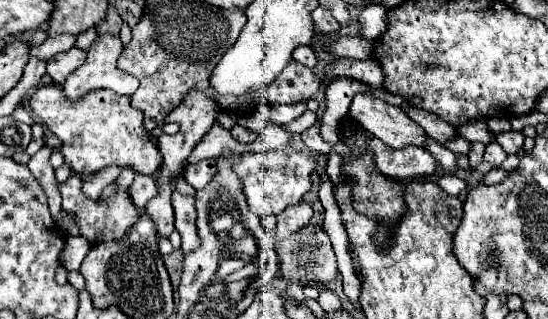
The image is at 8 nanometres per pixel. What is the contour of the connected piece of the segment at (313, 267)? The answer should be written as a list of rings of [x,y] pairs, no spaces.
[[[306,225],[298,233],[294,233],[294,237],[290,237],[290,241],[276,243],[276,253],[280,257],[280,275],[284,279],[290,279],[290,281],[314,285],[320,289],[320,285],[324,285],[326,281],[332,281],[338,273],[334,249],[330,245],[328,235],[320,227]]]

